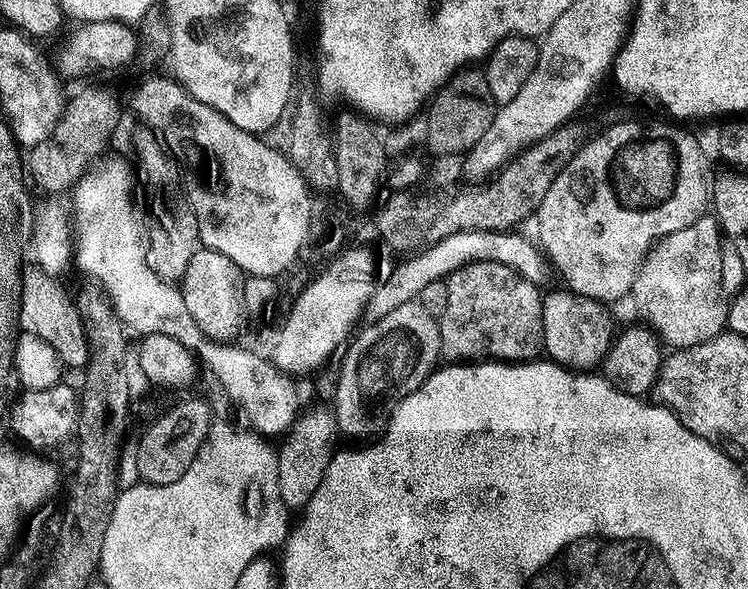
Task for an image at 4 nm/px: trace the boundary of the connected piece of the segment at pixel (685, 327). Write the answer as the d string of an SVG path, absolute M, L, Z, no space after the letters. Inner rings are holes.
M705 214L690 226L655 241L640 265L630 300L636 303L644 319L641 321L667 347L669 344L669 349L693 348L725 331L728 310L722 290L721 243L722 233L715 215Z

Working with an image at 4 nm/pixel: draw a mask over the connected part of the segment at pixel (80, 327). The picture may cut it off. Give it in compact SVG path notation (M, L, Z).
M28 266L20 273L22 294L20 295L20 326L23 331L38 334L38 338L50 342L58 350L61 365L83 369L88 363L88 339L84 324L76 309L75 299L63 288L57 277L37 266Z

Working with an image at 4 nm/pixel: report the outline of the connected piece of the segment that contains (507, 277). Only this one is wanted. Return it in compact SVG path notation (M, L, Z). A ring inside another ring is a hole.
M474 262L448 275L446 314L438 317L440 355L448 362L531 362L544 352L542 292L502 262Z

